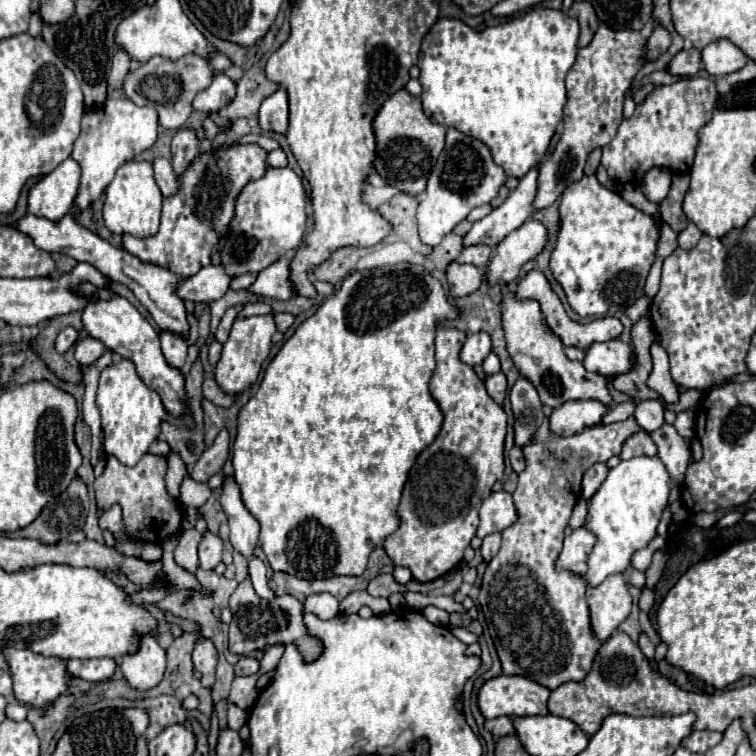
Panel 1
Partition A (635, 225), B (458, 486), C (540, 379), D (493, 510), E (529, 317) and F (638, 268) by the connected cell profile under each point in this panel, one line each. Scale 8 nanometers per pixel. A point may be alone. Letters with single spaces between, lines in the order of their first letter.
A F
B
C E
D

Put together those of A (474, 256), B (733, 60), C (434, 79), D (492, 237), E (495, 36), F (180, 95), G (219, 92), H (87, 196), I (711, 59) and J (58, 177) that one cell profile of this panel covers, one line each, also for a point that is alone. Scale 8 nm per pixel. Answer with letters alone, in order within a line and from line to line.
A
B I
C E
D
F
G
H
J

